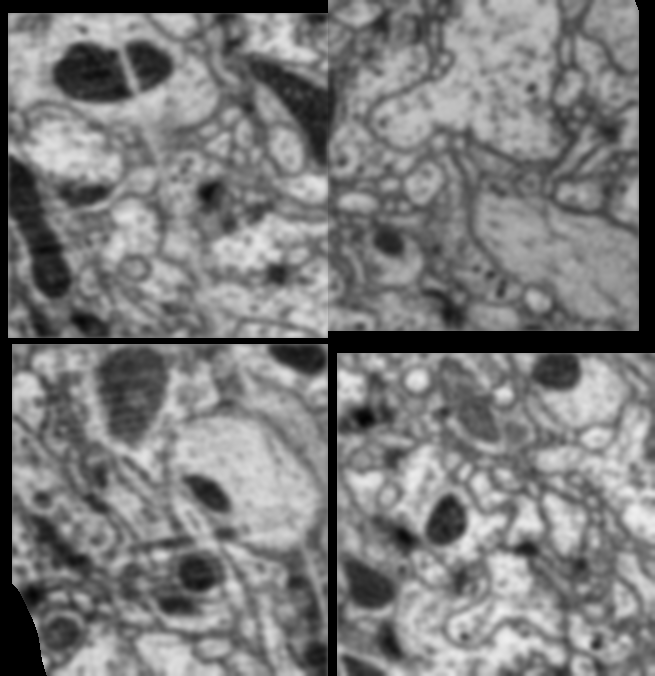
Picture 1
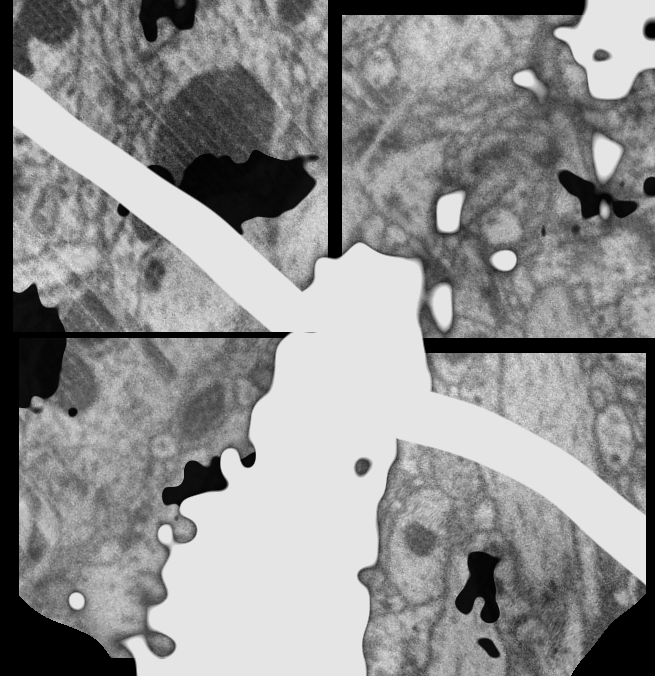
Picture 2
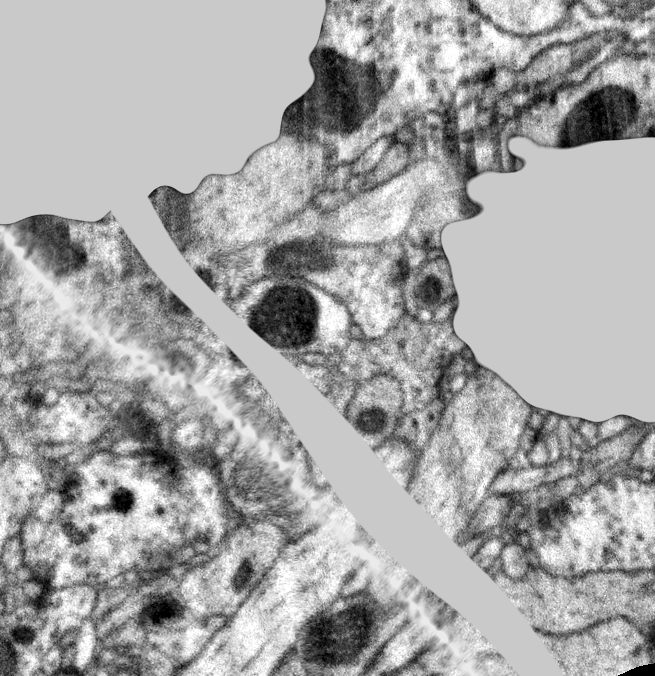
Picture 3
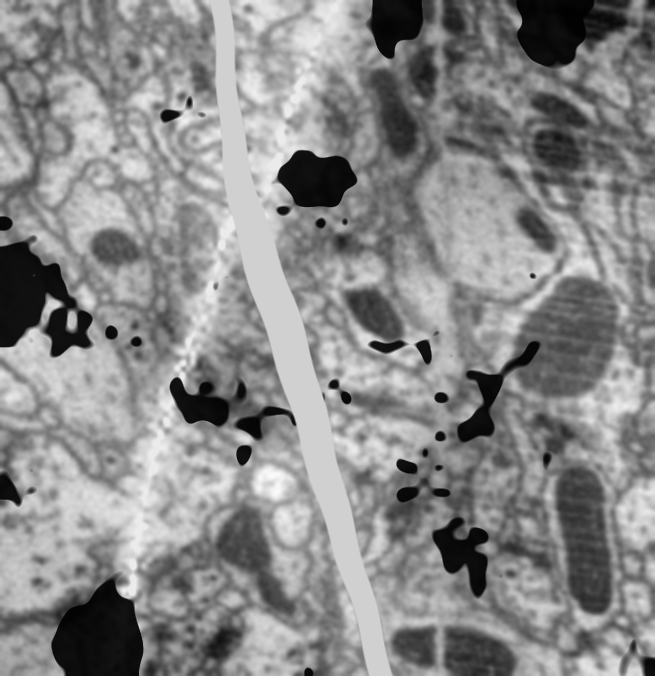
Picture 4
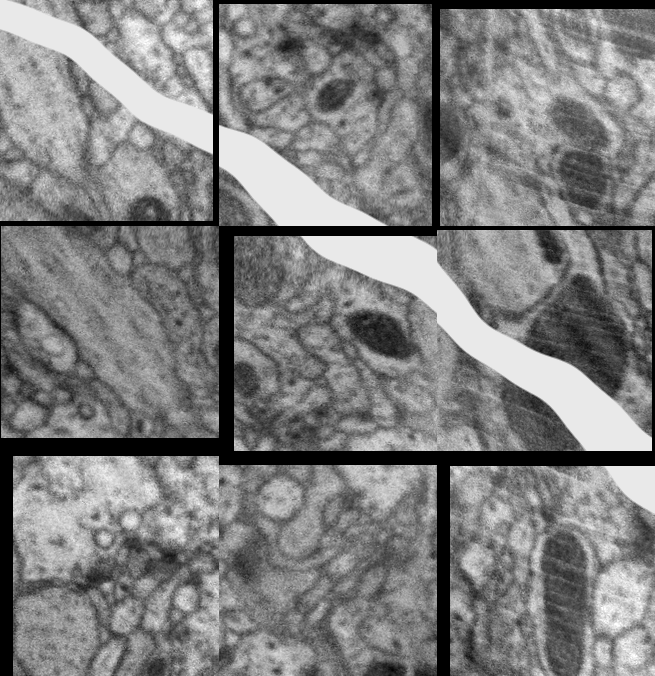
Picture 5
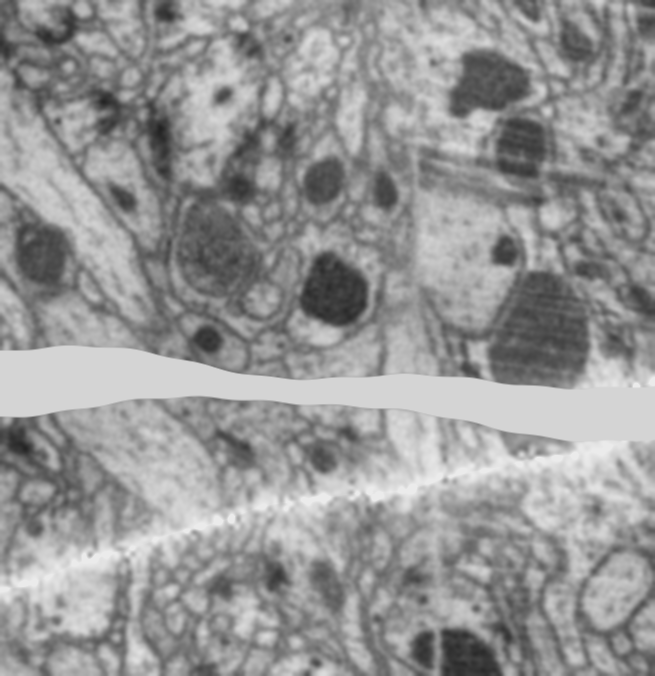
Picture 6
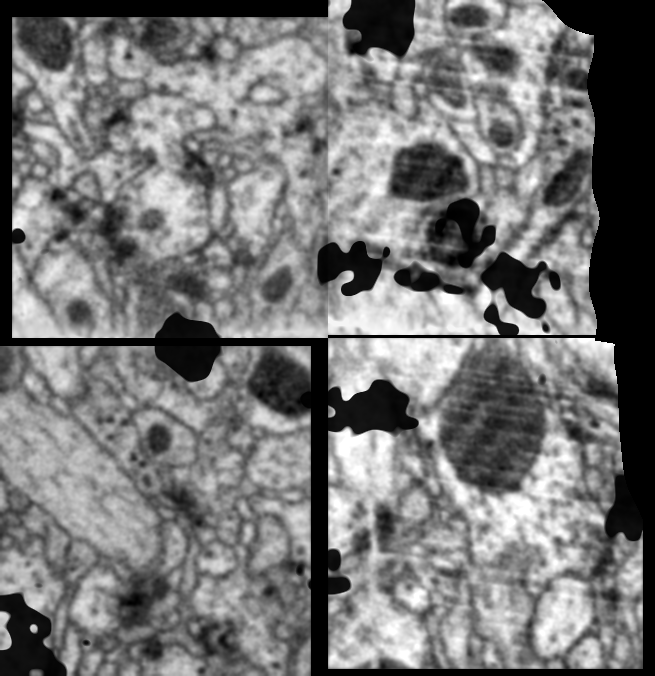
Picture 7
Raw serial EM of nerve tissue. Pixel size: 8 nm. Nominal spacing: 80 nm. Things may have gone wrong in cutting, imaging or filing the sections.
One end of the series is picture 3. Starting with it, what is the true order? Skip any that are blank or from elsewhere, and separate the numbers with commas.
3, 6, 7, 2, 5, 4, 1

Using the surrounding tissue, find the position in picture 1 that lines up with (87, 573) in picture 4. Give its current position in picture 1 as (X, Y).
(446, 38)

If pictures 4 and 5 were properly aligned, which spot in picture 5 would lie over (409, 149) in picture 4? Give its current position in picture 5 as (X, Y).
(452, 142)

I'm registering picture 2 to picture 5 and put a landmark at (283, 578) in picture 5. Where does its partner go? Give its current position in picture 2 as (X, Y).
(539, 146)

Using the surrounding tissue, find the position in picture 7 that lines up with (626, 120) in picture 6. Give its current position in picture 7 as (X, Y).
(555, 204)

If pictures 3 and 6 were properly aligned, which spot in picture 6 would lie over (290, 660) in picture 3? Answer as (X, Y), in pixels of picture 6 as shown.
(26, 214)

